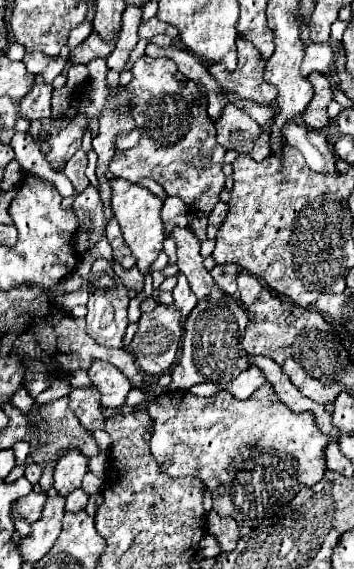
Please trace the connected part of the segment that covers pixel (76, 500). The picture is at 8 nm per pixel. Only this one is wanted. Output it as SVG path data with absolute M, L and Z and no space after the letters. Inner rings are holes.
M81 489L73 491L65 500L65 511L76 513L84 510L89 496Z

